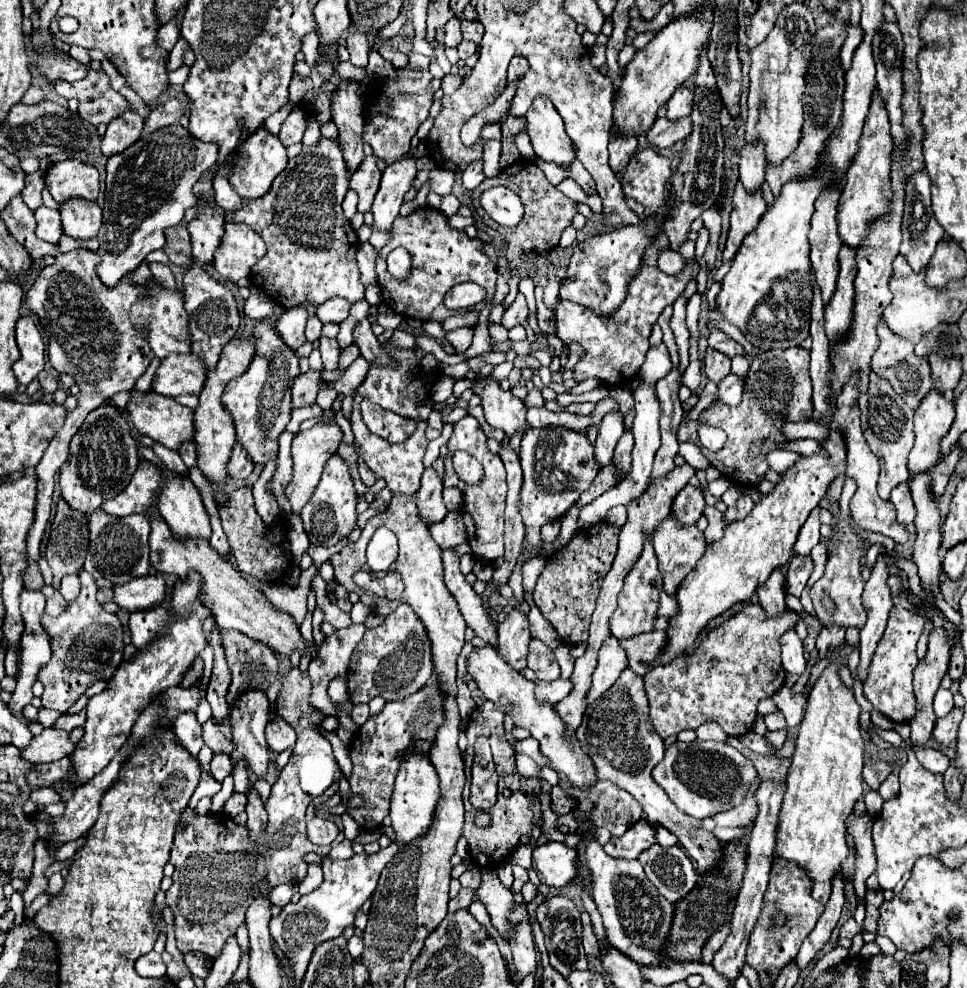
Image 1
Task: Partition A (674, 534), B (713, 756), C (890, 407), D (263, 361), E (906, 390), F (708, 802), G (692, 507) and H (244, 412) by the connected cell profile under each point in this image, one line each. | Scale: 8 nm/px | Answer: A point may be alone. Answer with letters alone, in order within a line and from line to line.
A
B F
C
D H
E
G

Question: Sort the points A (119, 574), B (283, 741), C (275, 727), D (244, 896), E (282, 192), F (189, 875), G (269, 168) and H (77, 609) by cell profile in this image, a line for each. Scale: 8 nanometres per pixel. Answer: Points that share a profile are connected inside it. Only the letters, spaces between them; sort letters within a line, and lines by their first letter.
A
B C
D F
E
G
H

